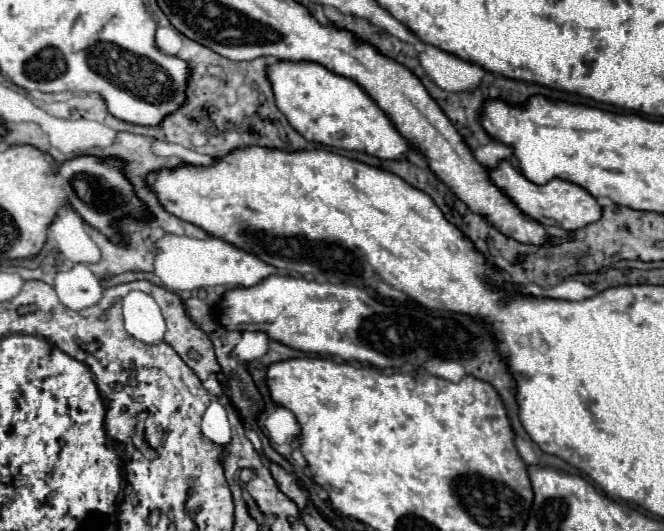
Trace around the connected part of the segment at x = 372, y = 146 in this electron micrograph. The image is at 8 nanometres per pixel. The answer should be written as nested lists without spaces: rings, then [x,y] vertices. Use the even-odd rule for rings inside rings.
[[[276,61],[266,67],[268,81],[272,85],[272,93],[276,99],[276,107],[284,113],[288,123],[308,141],[312,143],[322,143],[338,149],[348,149],[348,151],[364,151],[368,155],[380,157],[380,159],[404,159],[408,153],[408,143],[406,139],[396,131],[392,121],[384,115],[384,111],[366,95],[366,91],[356,85],[354,81],[340,77],[320,63],[314,61]]]

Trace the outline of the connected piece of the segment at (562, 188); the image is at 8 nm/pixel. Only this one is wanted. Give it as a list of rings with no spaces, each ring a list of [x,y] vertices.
[[[502,161],[500,167],[490,169],[490,177],[494,185],[498,185],[520,207],[522,213],[542,225],[554,225],[568,231],[576,231],[590,223],[596,223],[602,217],[602,207],[598,205],[598,201],[580,185],[568,183],[564,179],[552,179],[546,185],[534,185],[508,161]]]

